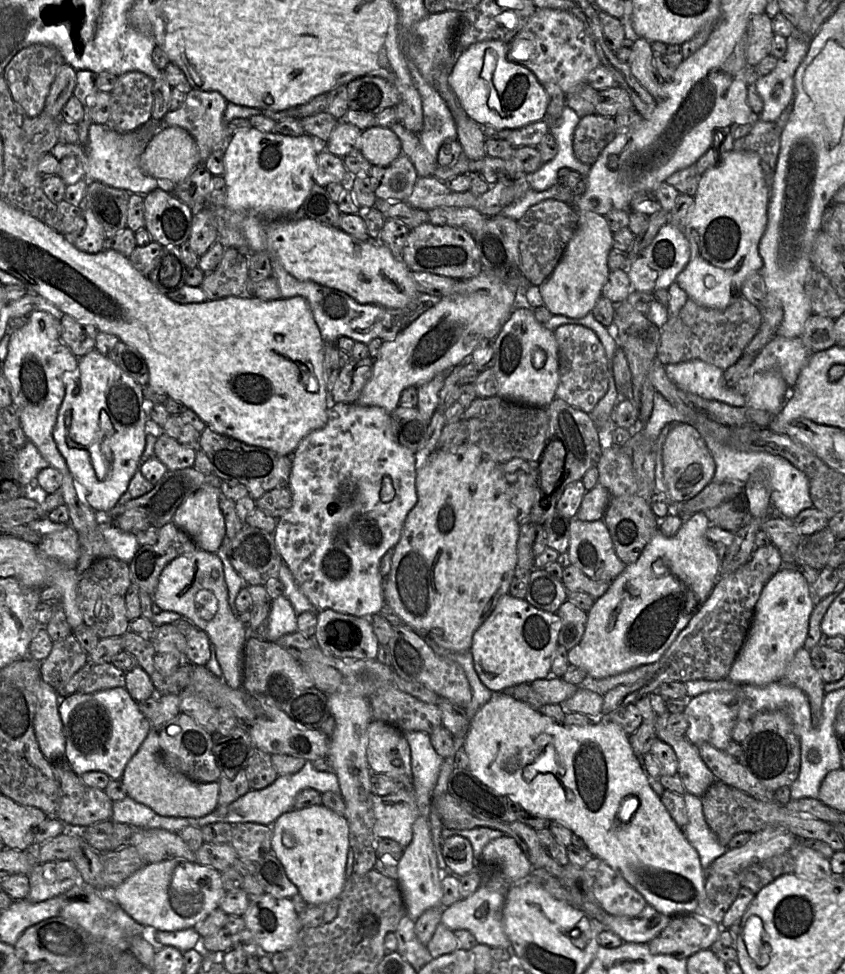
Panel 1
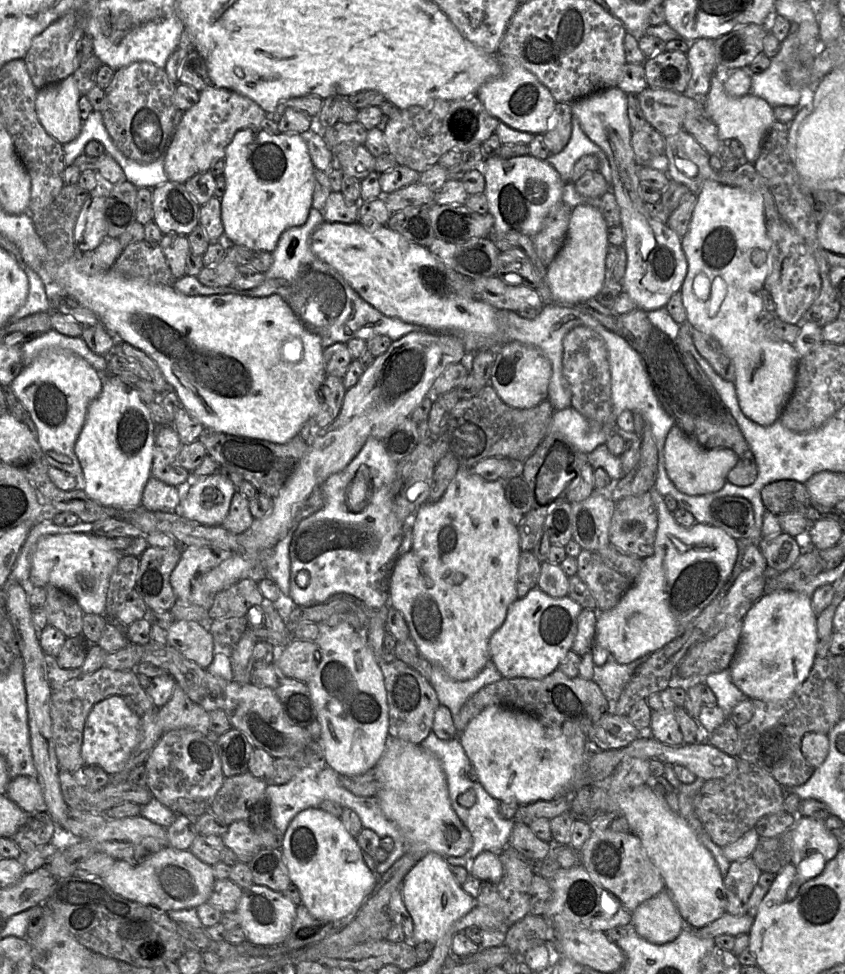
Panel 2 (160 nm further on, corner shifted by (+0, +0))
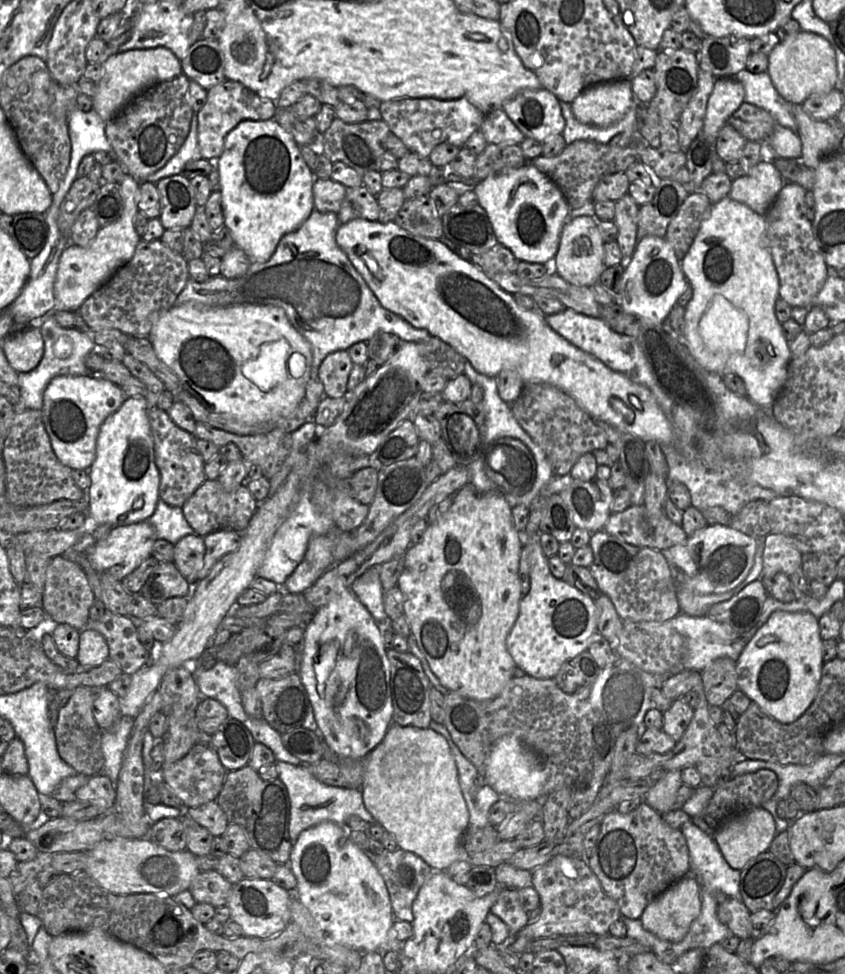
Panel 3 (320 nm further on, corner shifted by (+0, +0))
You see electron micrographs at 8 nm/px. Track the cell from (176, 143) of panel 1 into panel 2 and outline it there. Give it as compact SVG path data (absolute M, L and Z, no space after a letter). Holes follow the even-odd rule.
M101 181L83 204L73 232L78 251L94 250L107 235L105 200L113 185L113 183Z

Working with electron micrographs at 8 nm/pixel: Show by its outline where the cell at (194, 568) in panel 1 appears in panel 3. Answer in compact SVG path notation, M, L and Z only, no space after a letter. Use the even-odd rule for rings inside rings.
M218 530L203 538L206 549L204 565L198 572L198 581L206 578L221 558L238 549L242 540L242 534L234 530Z

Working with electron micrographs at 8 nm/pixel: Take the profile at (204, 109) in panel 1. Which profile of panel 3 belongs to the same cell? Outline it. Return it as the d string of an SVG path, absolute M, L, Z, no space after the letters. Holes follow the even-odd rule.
M225 80L207 90L204 106L197 113L197 140L202 159L214 160L221 155L226 135L244 120L269 120L278 107L272 100L261 98L242 83Z

